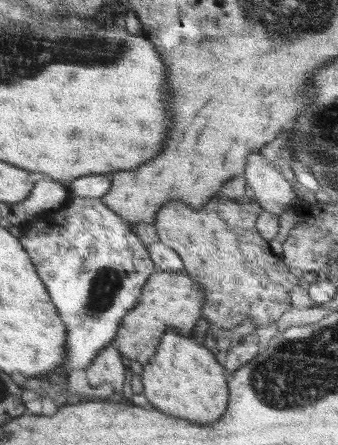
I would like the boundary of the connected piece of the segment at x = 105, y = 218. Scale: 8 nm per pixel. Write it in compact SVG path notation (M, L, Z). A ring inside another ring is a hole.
M71 195L66 205L66 210L54 212L54 216L46 216L46 220L38 220L38 224L28 230L23 228L18 240L32 258L36 274L44 283L66 327L66 354L62 370L72 372L90 367L99 352L112 343L122 318L134 308L142 287L154 272L154 264L148 256L149 250L140 242L141 238L132 234L131 222L118 216L104 201Z

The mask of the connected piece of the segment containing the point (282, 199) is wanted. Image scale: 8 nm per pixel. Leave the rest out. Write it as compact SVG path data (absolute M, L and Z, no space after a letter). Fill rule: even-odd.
M260 151L253 152L253 154L248 156L244 177L247 180L248 189L251 191L250 194L254 200L270 214L280 216L297 202L298 196L294 193L293 186L284 179L282 172L276 171L274 165L260 156Z

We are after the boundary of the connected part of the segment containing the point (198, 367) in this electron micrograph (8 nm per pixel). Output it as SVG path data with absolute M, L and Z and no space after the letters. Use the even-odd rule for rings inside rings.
M166 332L166 336L162 336L162 348L158 348L154 360L150 360L150 364L144 366L142 372L144 396L160 412L200 424L214 424L226 412L228 386L222 366L216 362L210 350L198 346L186 336Z

